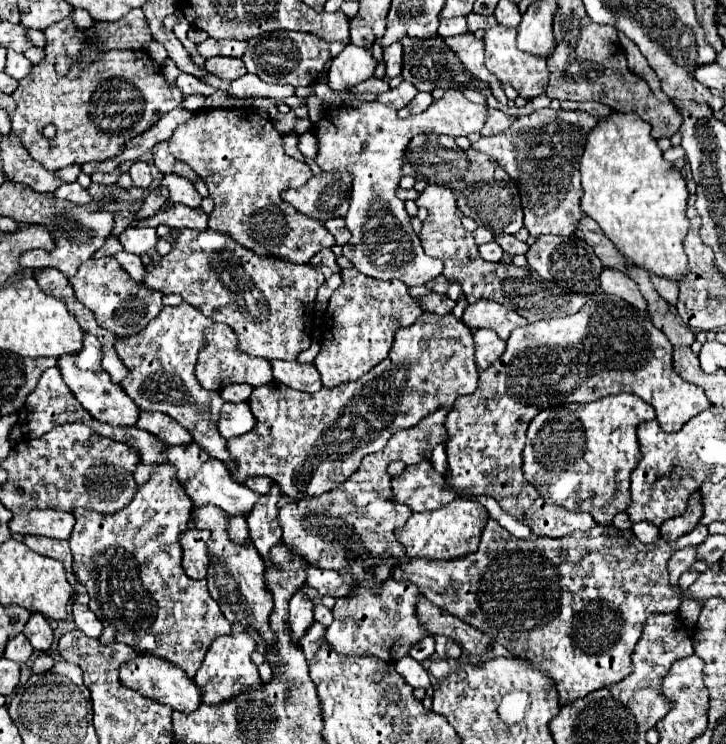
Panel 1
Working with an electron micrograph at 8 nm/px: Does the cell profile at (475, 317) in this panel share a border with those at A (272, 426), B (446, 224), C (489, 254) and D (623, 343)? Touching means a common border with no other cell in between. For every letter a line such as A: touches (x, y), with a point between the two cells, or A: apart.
A: touches (465, 323)
B: touches (503, 305)
C: apart
D: touches (516, 327)

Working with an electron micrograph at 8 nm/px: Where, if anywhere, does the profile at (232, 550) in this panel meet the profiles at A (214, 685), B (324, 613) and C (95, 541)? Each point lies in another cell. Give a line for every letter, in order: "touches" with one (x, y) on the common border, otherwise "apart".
A: touches (242, 624)
B: apart
C: touches (216, 602)

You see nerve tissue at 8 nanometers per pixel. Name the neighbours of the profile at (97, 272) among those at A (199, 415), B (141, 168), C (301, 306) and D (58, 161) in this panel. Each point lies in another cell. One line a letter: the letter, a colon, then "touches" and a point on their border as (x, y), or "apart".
A: touches (144, 326)
B: apart
C: touches (152, 288)
D: apart

